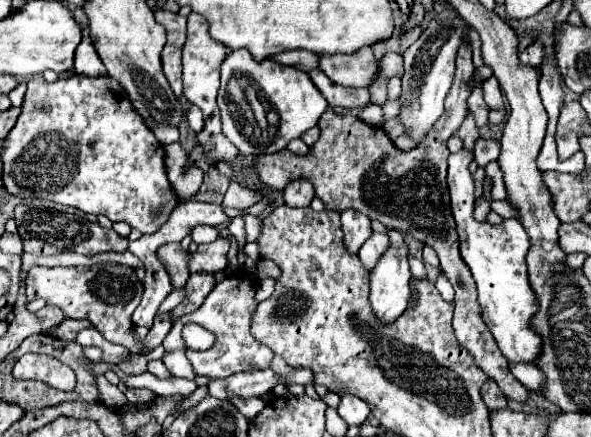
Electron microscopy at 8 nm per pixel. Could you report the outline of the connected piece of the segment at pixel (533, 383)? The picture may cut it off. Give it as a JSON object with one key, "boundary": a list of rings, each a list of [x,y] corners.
{"boundary":[[[521,363],[521,365],[509,365],[511,367],[511,373],[515,375],[515,379],[519,381],[519,383],[523,383],[529,391],[535,391],[535,393],[539,393],[539,389],[543,389],[545,387],[545,375],[543,375],[543,371],[537,367],[537,365],[531,365],[531,363]]]}

